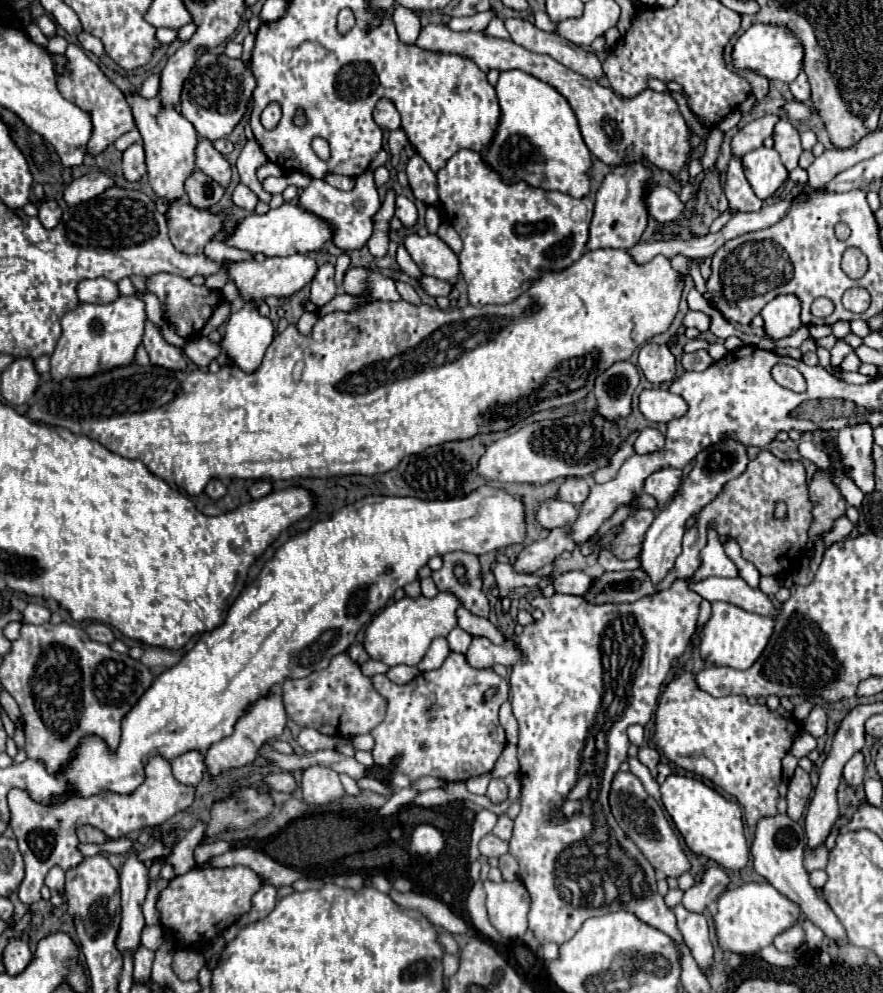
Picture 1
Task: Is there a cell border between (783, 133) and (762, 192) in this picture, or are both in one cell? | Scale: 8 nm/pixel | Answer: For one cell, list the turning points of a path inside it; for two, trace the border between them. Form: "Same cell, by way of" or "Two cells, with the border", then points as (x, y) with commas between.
Two cells, with the border (772, 148), (775, 148), (775, 151), (779, 153), (781, 161), (783, 162), (783, 165), (787, 168), (788, 172)

